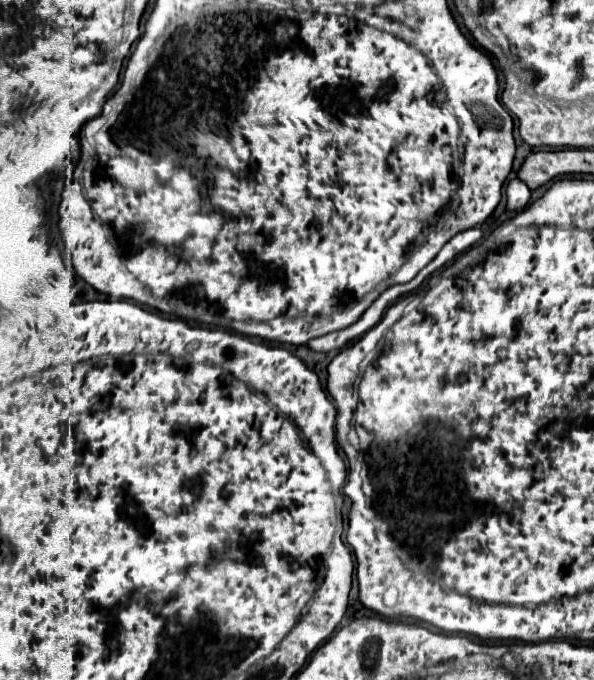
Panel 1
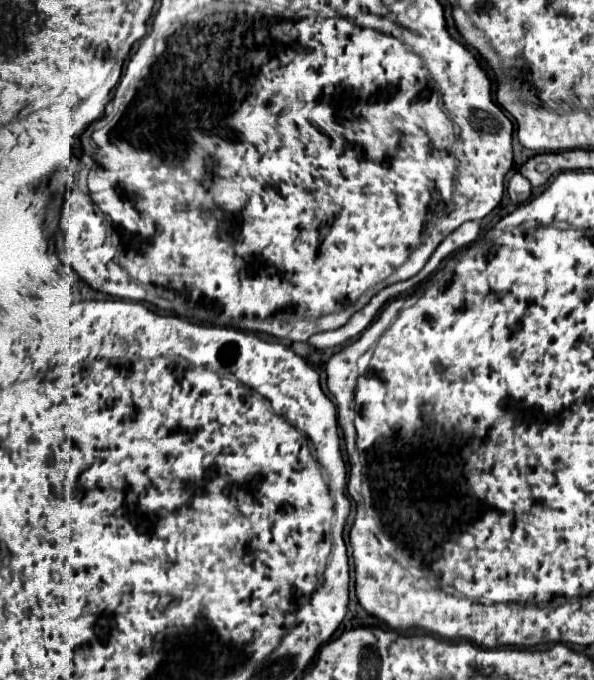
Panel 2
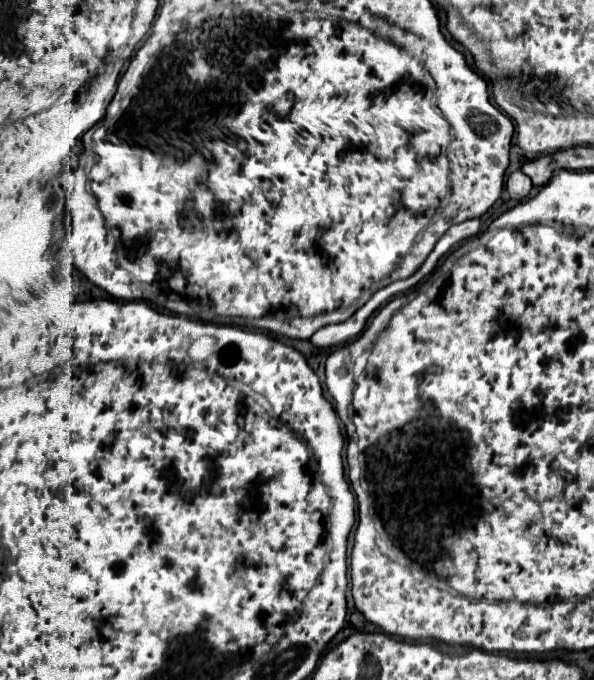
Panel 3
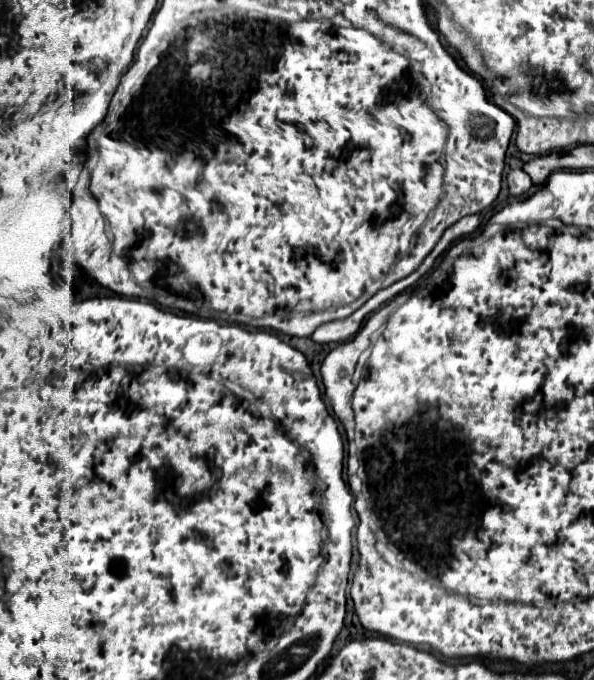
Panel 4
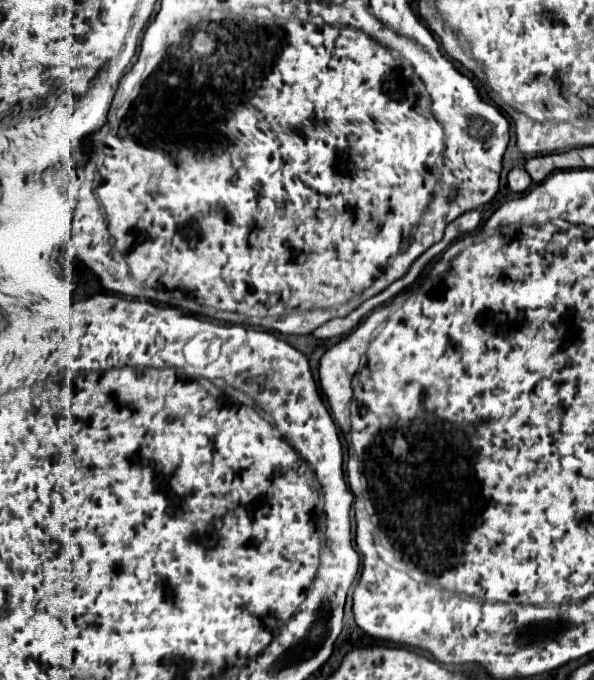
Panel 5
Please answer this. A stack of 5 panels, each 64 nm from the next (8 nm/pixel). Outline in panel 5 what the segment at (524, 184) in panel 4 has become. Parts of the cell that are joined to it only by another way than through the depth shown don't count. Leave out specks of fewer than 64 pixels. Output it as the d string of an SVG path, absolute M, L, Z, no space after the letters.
M512 168L508 172L508 186L512 192L524 192L530 184L532 184L532 178L524 168Z

